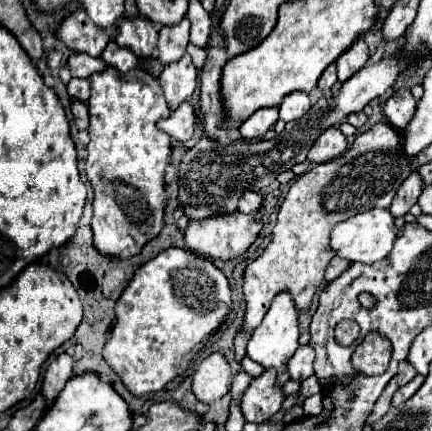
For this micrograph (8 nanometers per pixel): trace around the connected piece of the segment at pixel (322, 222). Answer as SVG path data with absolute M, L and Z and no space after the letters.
M380 121L360 133L344 155L314 165L308 173L296 177L280 207L272 243L244 271L244 329L260 325L270 301L280 291L290 291L298 309L310 307L314 293L324 281L324 271L334 257L334 249L330 247L332 227L364 209L388 209L398 187L412 171L412 159L402 155L402 135L390 123Z

